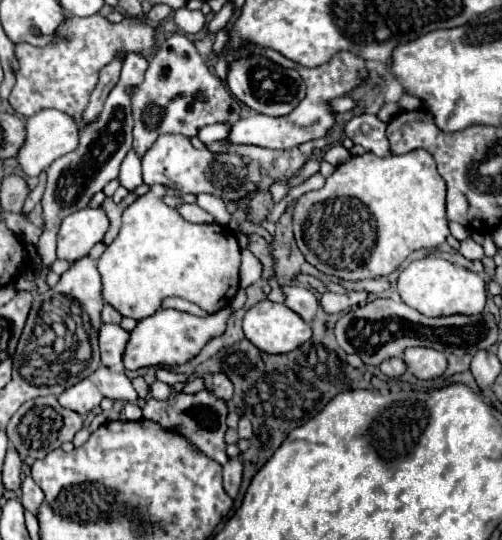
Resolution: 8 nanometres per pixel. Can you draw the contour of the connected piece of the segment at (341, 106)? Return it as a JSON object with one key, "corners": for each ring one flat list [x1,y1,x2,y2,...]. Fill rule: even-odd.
{"corners":[[341,96,337,100,333,100,333,110,337,112,351,112,357,106,357,102,351,96]]}

